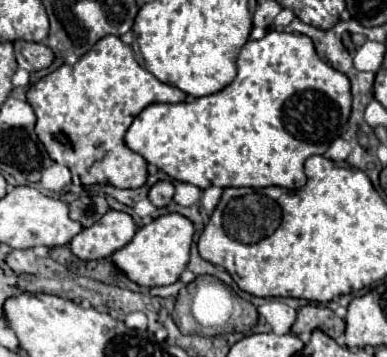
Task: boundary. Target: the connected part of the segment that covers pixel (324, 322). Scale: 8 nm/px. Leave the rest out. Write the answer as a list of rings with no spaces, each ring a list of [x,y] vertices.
[[[305,305],[299,309],[291,331],[295,335],[299,335],[303,331],[313,331],[313,329],[321,329],[329,337],[337,337],[343,333],[345,323],[341,319],[337,319],[333,315],[333,311],[327,309],[325,305]]]

